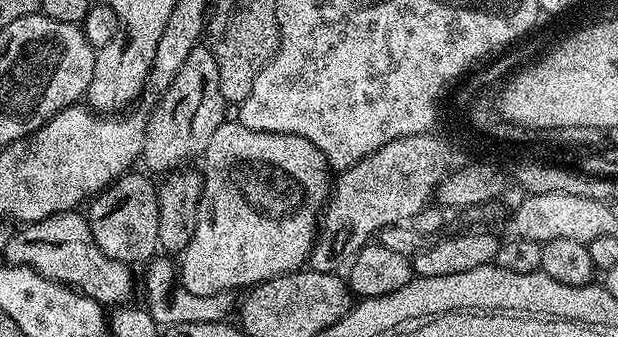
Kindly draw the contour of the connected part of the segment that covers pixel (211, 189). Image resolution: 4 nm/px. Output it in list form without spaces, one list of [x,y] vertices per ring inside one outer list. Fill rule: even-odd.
[[[225,119],[221,123],[221,127],[217,127],[217,131],[213,131],[213,139],[209,139],[209,147],[202,154],[202,161],[203,194],[199,200],[199,222],[197,227],[193,227],[193,239],[189,239],[189,243],[183,248],[183,252],[178,254],[178,284],[182,285],[185,291],[193,291],[193,295],[213,295],[214,293],[226,293],[228,291],[243,291],[248,287],[258,285],[262,281],[271,280],[275,276],[298,270],[310,258],[311,249],[315,245],[317,226],[333,188],[333,173],[323,152],[304,137],[297,137],[292,133],[253,131],[242,125],[237,119]]]

